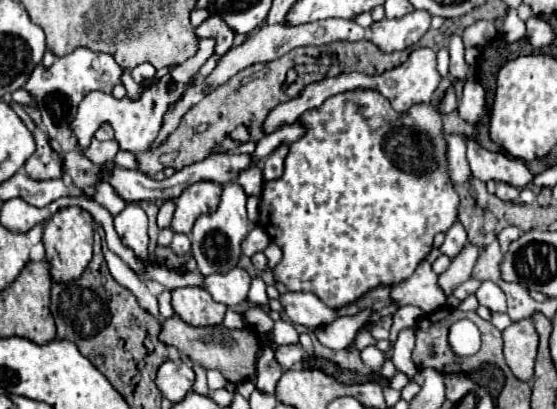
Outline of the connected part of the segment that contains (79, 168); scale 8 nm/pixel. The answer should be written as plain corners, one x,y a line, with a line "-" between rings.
78,48
70,56
56,58
56,62
50,68
44,68
42,64
36,66
36,70
30,74
28,82
24,84
24,90
30,92
36,100
36,108
42,114
42,124
44,124
50,140
58,142
62,148
64,178
72,180
76,186
80,186
86,192
86,198
92,198
92,194
94,194
92,186
98,180
98,166
88,162
88,158
84,158
84,152
78,146
70,124
72,124
74,112
78,110
78,104
82,102
82,98
92,90
112,92
112,88
120,82
120,74
122,74
122,68
114,62
114,58
110,54
98,54
88,48

